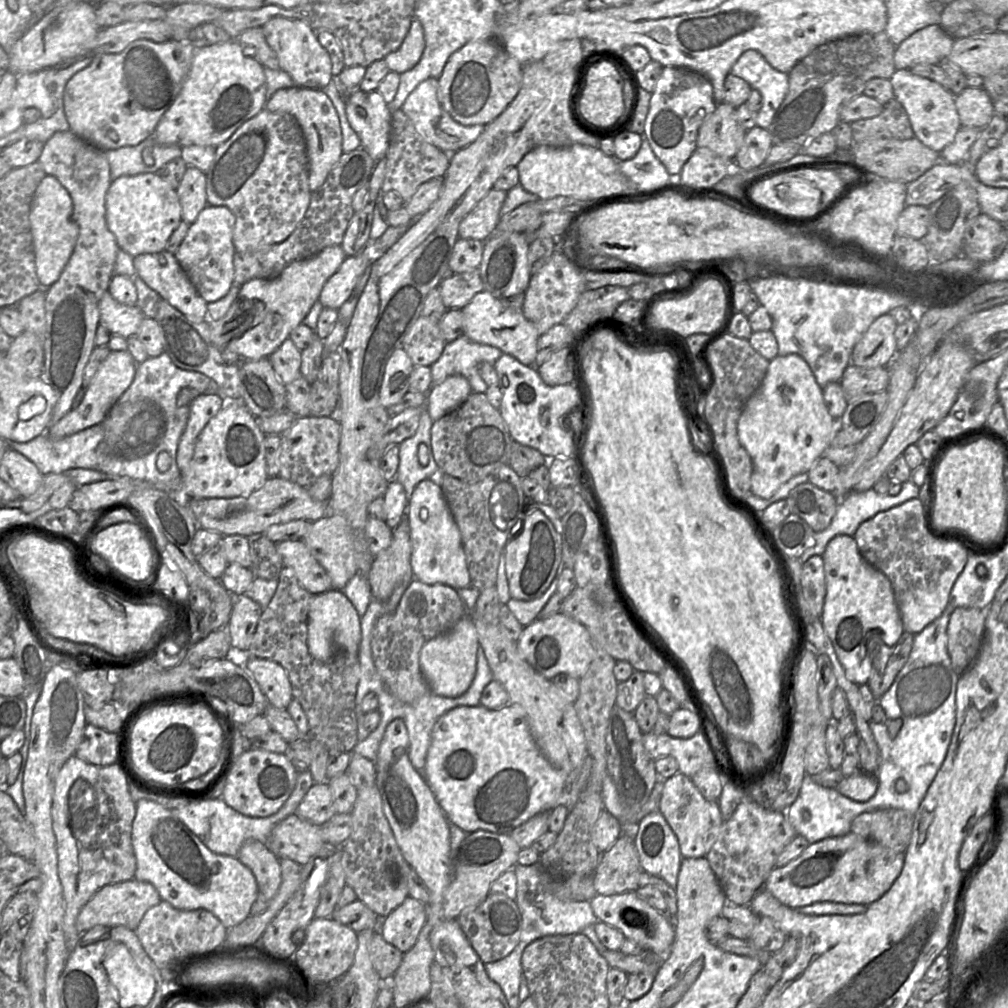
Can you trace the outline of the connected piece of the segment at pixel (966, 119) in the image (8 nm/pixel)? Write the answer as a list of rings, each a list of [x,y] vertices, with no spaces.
[[[966,87],[955,95],[961,128],[983,129],[991,121],[994,107],[984,87]]]

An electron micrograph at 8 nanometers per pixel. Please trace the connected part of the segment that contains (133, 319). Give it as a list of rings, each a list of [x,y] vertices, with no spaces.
[[[108,291],[103,294],[99,302],[99,310],[99,324],[102,324],[112,335],[119,335],[125,339],[136,336],[144,318],[137,305],[121,304]]]

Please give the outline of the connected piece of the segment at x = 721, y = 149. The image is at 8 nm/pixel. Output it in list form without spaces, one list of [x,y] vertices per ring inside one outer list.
[[[722,102],[700,126],[697,147],[707,148],[724,160],[734,160],[745,135],[746,130],[736,119],[736,108]]]

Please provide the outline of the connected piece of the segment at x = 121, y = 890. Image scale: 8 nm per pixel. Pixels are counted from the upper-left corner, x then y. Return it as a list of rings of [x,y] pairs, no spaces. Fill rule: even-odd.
[[[131,879],[106,885],[98,890],[83,906],[76,920],[76,928],[80,934],[87,932],[97,925],[125,926],[135,930],[144,914],[162,901],[157,889],[148,882]]]

